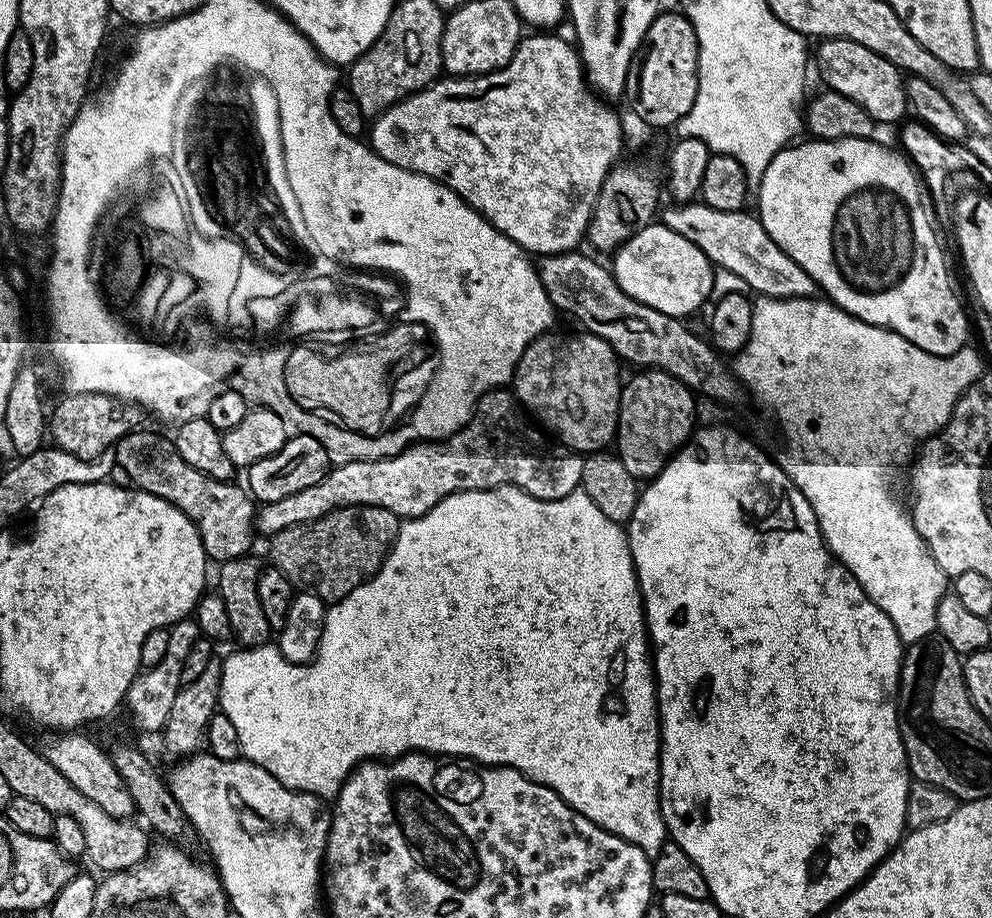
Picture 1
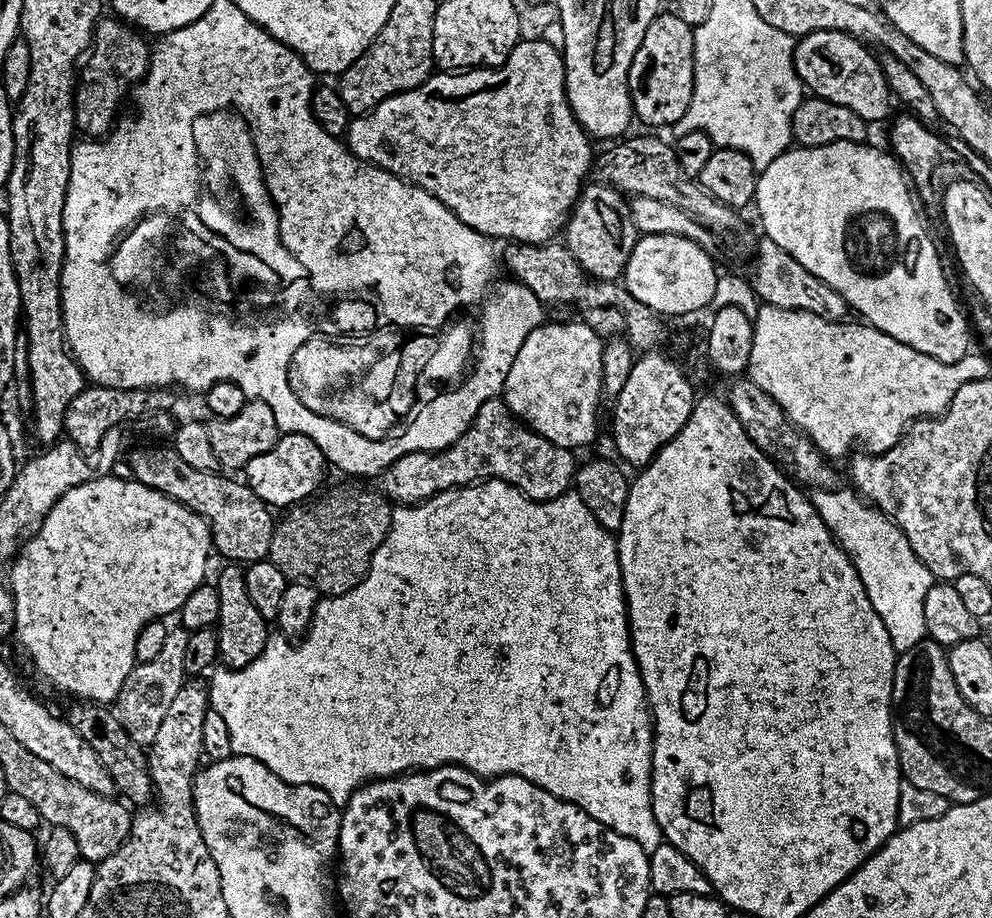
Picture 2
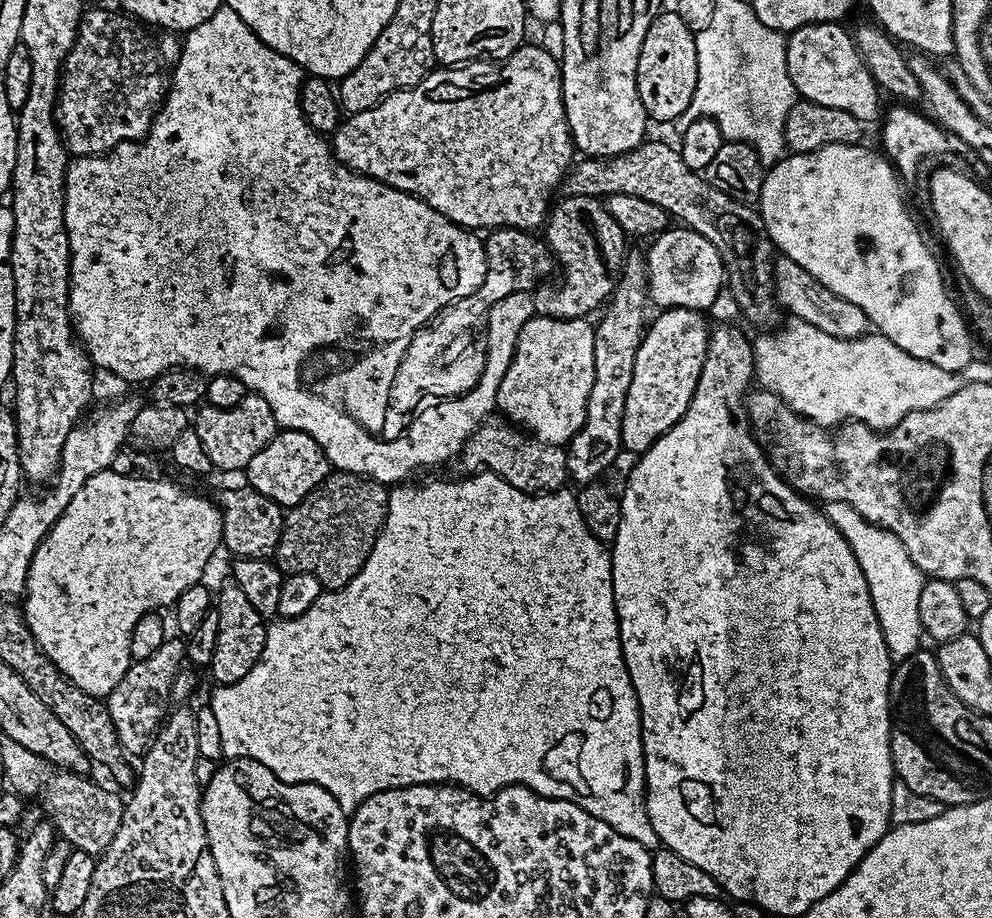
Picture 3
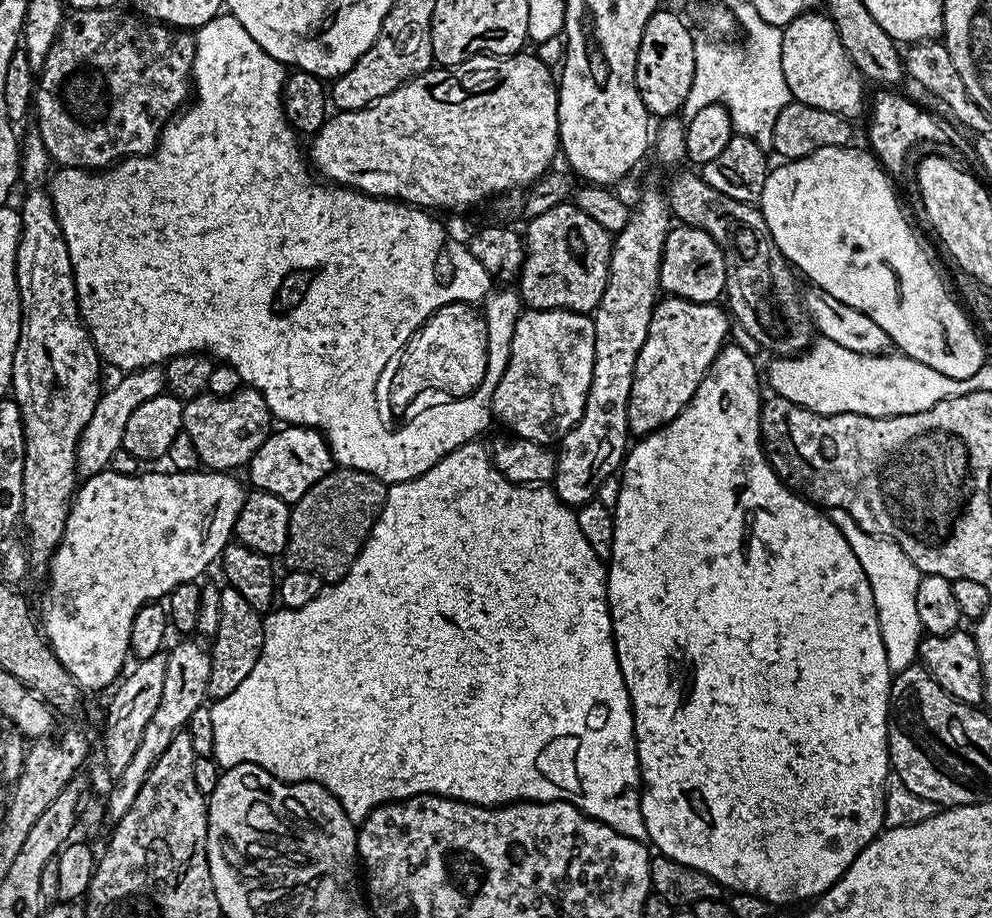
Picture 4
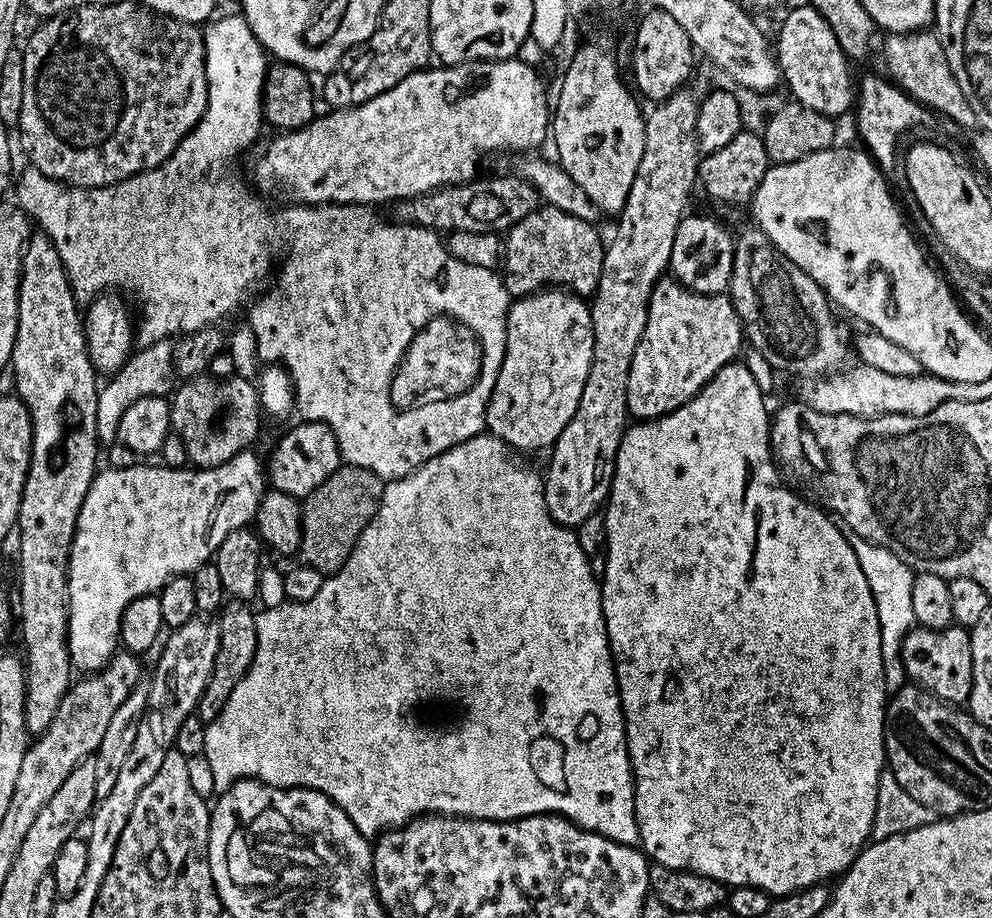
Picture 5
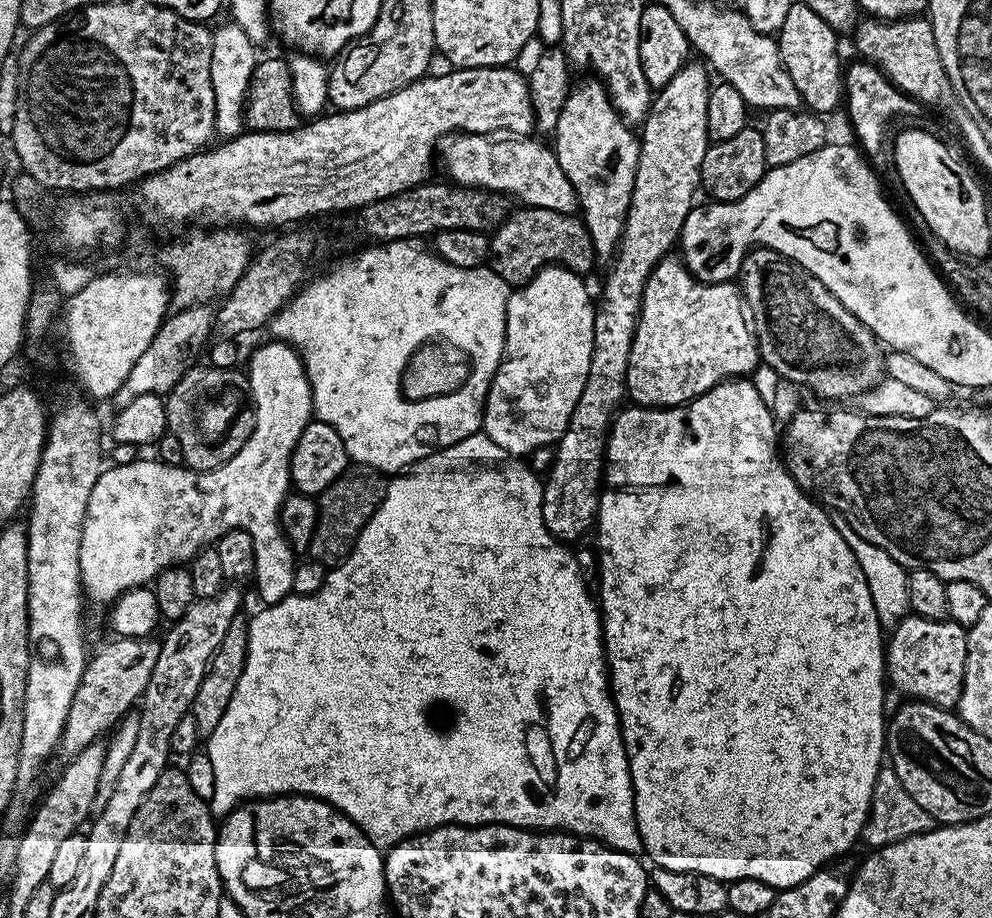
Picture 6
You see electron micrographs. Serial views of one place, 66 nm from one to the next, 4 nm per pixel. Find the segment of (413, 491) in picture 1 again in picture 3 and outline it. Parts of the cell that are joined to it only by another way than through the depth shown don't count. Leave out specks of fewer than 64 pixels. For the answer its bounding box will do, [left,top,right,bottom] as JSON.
[459,414,570,494]

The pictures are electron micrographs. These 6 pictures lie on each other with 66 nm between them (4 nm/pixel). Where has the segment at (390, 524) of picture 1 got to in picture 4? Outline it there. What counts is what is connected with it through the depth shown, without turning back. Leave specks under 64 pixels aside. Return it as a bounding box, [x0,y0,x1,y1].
[282,467,388,582]

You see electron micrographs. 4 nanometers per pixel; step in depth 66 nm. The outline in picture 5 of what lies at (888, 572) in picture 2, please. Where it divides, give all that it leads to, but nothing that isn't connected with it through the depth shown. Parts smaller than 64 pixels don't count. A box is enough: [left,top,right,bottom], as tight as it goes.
[847,532,917,666]

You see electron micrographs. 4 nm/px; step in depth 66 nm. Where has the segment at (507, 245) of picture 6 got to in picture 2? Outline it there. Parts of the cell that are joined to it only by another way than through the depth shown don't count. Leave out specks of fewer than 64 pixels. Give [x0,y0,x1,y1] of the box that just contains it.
[562,183,638,281]

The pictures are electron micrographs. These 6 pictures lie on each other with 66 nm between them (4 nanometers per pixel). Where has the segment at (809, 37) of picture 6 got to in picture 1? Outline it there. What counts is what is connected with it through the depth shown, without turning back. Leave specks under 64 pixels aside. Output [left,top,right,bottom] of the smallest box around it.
[816,38,909,125]

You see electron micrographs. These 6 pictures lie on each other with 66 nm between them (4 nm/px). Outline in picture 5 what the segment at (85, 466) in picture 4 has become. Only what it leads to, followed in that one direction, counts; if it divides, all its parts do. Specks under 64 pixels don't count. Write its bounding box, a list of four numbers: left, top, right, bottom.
[96,343,178,445]

